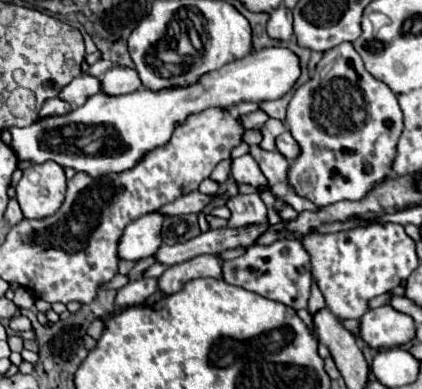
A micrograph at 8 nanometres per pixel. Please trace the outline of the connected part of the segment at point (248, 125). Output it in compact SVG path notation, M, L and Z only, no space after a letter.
M257 109L255 113L249 113L249 115L241 115L241 121L243 121L243 127L245 129L261 129L267 121L269 121L269 115L261 109Z

